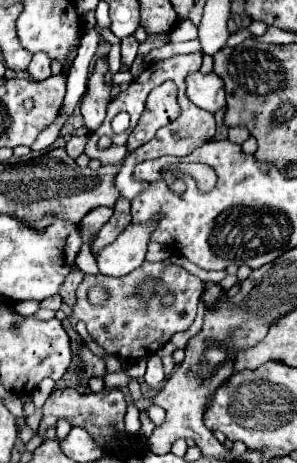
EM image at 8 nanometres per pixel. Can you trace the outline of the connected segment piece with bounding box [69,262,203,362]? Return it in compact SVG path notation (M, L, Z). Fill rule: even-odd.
M143 262L139 268L135 268L133 272L129 272L127 276L121 276L121 278L87 274L83 278L83 282L77 286L77 300L73 304L73 314L69 316L69 322L71 322L71 326L77 326L77 320L83 320L87 324L87 332L91 334L91 338L109 356L117 356L121 360L127 358L127 362L131 362L131 360L153 356L163 344L169 342L169 338L175 332L189 330L189 326L193 324L193 320L197 316L201 292L203 292L203 282L197 276L193 276L191 272L187 272L181 266L175 266L175 264L173 266L165 266L163 262ZM145 276L157 276L163 282L163 286L159 288L157 296L149 302L147 310L139 308L139 302L133 296L135 286ZM97 280L107 282L107 288L111 292L111 298L109 298L109 302L105 306L91 306L87 302L87 290ZM165 296L171 296L171 306L163 304Z

